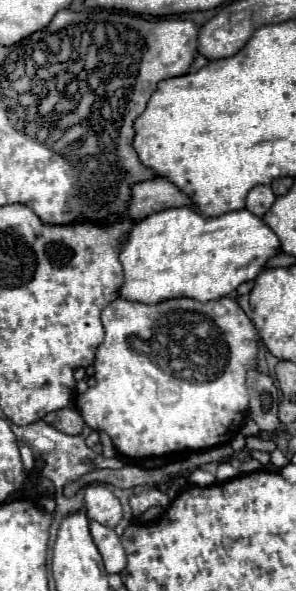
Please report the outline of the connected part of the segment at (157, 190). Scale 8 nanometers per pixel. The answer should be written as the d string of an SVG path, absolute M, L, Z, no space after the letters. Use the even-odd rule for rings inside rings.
M154 178L142 184L134 186L134 200L130 202L130 212L138 216L140 220L166 210L166 208L178 208L178 206L192 206L194 202L168 178Z

